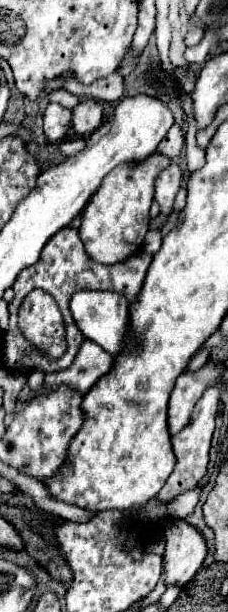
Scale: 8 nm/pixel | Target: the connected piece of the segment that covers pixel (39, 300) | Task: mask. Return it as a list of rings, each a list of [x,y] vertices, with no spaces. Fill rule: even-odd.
[[[33,290],[27,294],[19,308],[19,328],[27,332],[27,340],[33,348],[49,360],[57,360],[65,354],[65,324],[55,300],[47,292]]]

